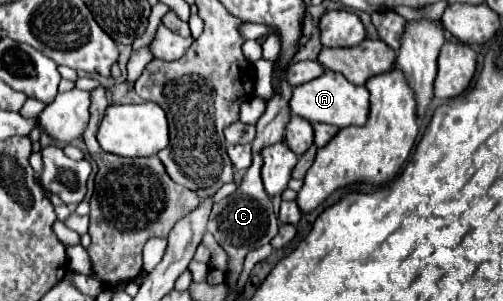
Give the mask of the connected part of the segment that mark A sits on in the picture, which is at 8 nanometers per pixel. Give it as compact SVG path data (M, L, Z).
M326 70L322 76L300 84L292 90L290 98L290 112L296 116L306 118L308 122L326 122L334 124L338 128L350 126L350 124L364 124L368 118L368 90L364 86L354 86L348 82L340 72Z

